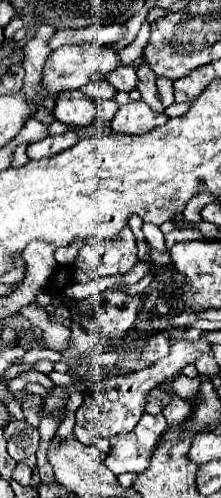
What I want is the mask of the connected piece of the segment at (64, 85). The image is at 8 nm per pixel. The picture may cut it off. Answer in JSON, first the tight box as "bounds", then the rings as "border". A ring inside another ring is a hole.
{"bounds":[43,45,119,95],"border":[[[65,45],[47,57],[47,65],[43,67],[43,81],[47,81],[47,89],[51,89],[51,95],[59,95],[63,91],[73,91],[91,81],[91,75],[95,73],[109,73],[119,65],[119,53],[107,47],[95,47],[95,45]]]}

